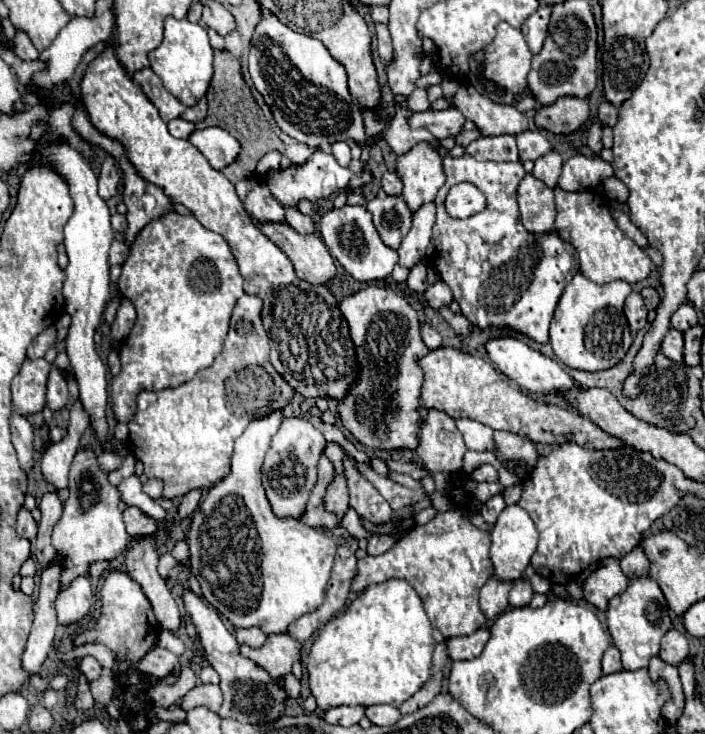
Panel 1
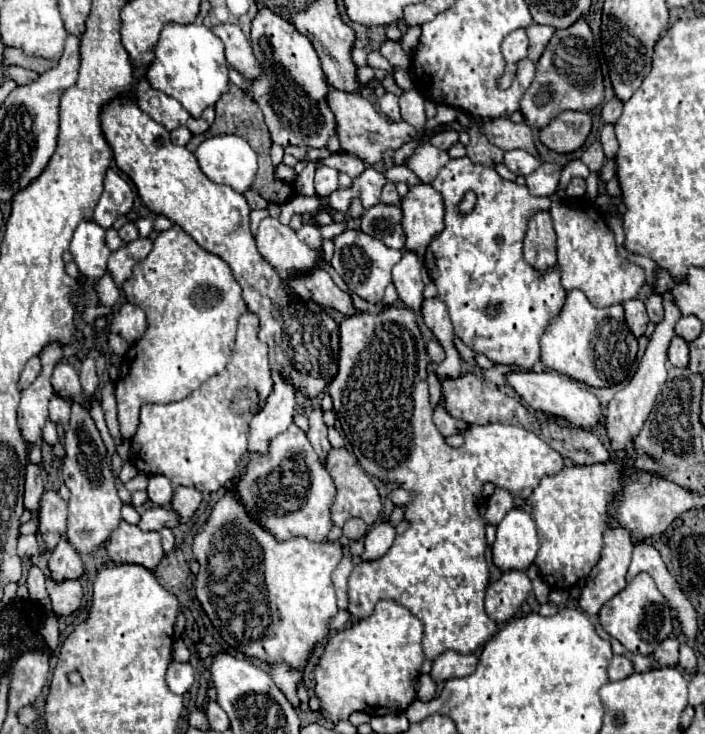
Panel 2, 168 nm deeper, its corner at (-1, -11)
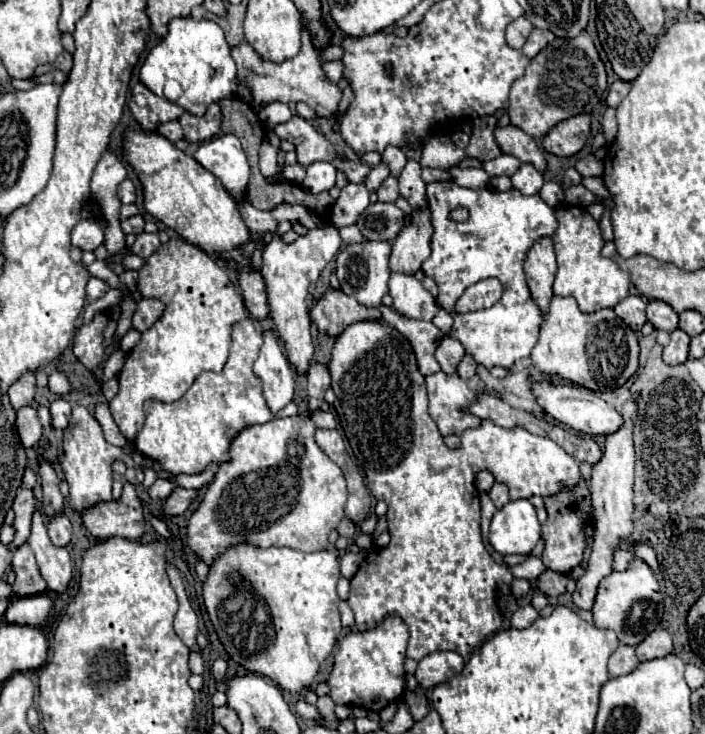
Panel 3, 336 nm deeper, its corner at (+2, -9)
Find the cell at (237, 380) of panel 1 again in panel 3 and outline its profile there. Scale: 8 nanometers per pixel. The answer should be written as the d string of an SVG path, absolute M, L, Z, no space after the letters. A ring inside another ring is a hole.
M250 319L238 321L232 329L232 347L224 371L200 373L192 387L174 403L146 401L146 423L134 439L134 447L174 475L200 473L212 461L228 461L230 437L234 433L242 431L246 425L266 423L274 417L270 409L266 409L262 383L252 373L260 347L262 335L256 331L254 323Z

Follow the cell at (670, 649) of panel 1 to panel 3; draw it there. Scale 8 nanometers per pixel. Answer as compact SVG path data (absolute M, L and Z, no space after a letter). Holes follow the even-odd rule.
M662 627L654 629L654 633L650 633L650 637L646 637L646 641L636 645L636 655L638 655L640 661L666 657L670 653L672 653L672 637Z

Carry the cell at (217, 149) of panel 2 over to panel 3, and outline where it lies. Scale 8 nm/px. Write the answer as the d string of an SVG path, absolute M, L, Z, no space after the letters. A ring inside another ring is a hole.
M218 135L198 147L194 159L220 179L226 191L236 199L244 199L250 167L236 135Z

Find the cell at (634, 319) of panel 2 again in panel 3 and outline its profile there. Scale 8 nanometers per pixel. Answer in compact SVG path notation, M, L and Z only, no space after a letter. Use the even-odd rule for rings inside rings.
M628 295L624 301L620 301L614 311L616 315L632 329L632 331L640 331L642 325L646 323L646 303L642 301L642 297L638 295Z

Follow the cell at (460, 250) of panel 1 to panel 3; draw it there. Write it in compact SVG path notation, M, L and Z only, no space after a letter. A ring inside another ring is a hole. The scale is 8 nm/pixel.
M452 181L430 183L426 197L432 211L434 233L430 237L432 255L422 263L422 271L426 277L434 277L440 291L436 299L454 319L450 337L458 339L466 353L486 369L496 365L510 369L514 361L528 357L538 341L542 313L530 297L522 265L528 249L536 240L554 234L554 229L558 227L554 209L548 207L540 195L528 197L518 189L510 189L506 193L494 189L464 189ZM456 207L468 209L468 219L464 223L454 223L450 219L450 211ZM486 277L500 279L504 285L502 299L490 309L456 313L454 305L460 295L472 283Z

